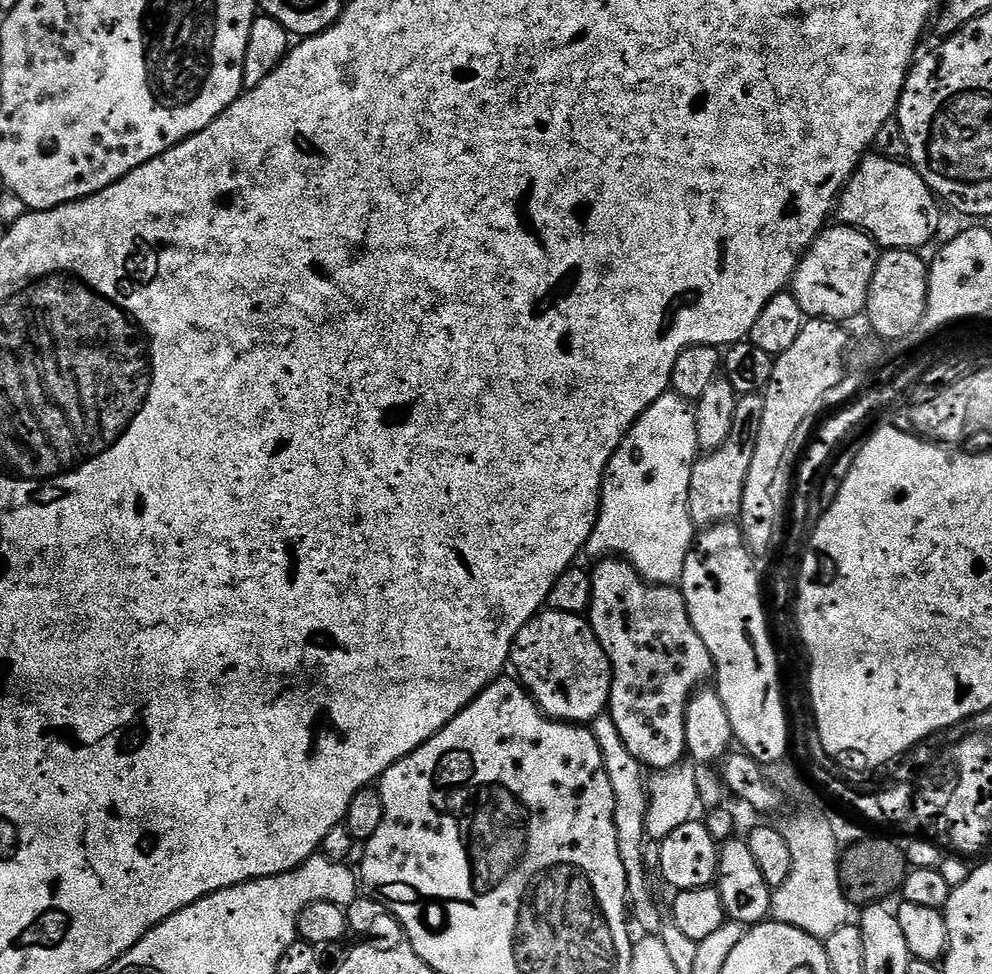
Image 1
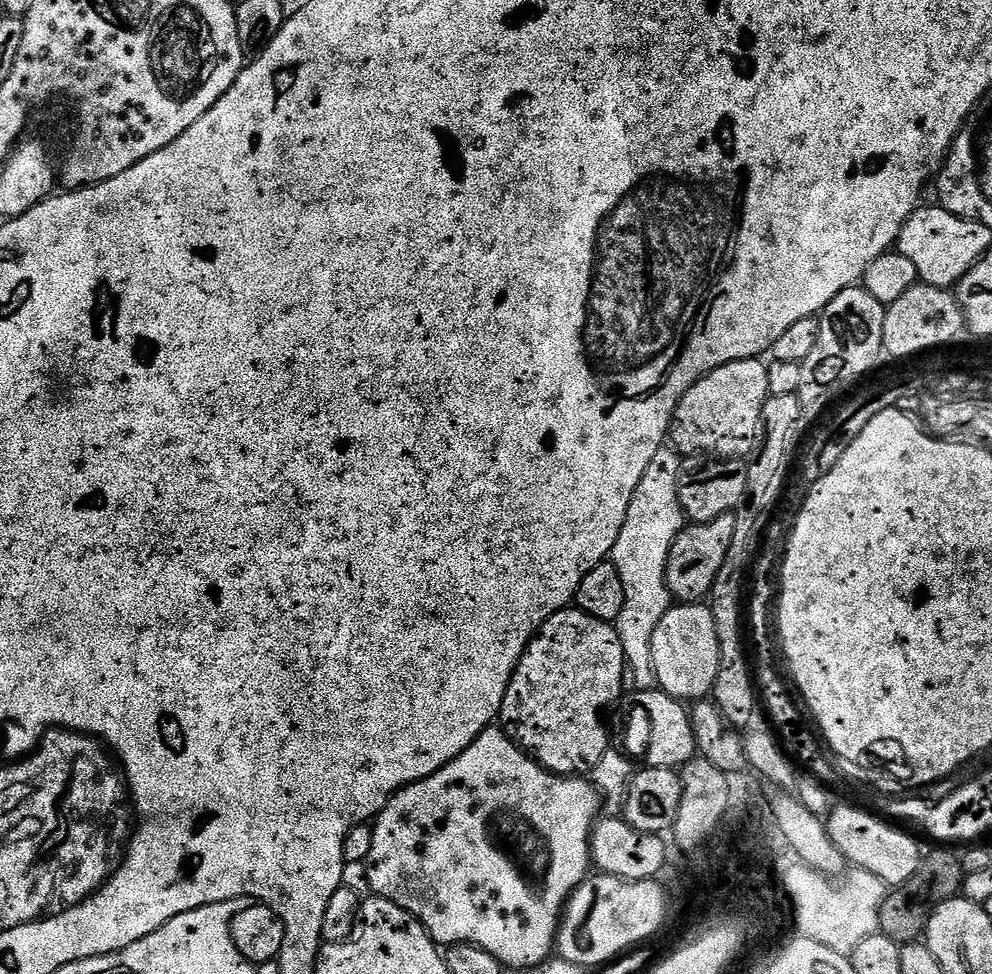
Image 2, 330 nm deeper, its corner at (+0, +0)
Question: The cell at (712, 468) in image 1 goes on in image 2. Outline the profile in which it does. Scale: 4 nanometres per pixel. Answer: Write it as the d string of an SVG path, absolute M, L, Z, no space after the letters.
M727 512L722 514L722 518L714 518L714 522L689 523L678 534L668 555L666 566L666 582L677 601L700 602L711 593L714 578L718 570L722 570L722 562L726 562L726 550L730 550L730 542L734 538L735 521L735 515Z

